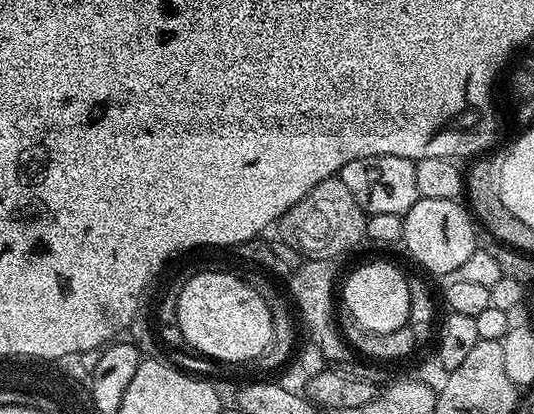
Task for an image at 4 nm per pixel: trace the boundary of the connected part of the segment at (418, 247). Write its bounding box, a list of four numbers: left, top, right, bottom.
[402,197,476,275]

